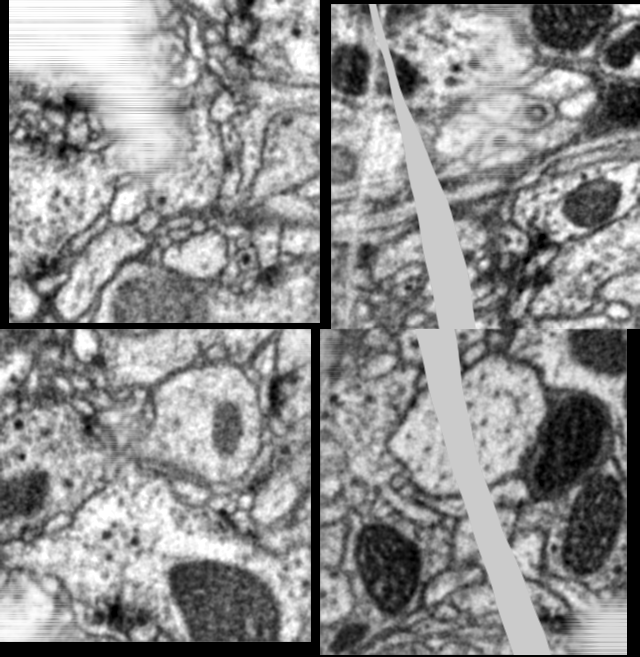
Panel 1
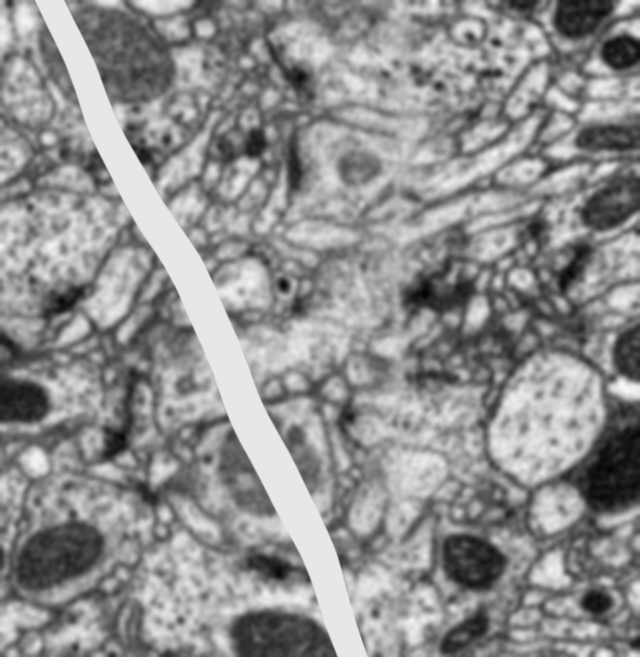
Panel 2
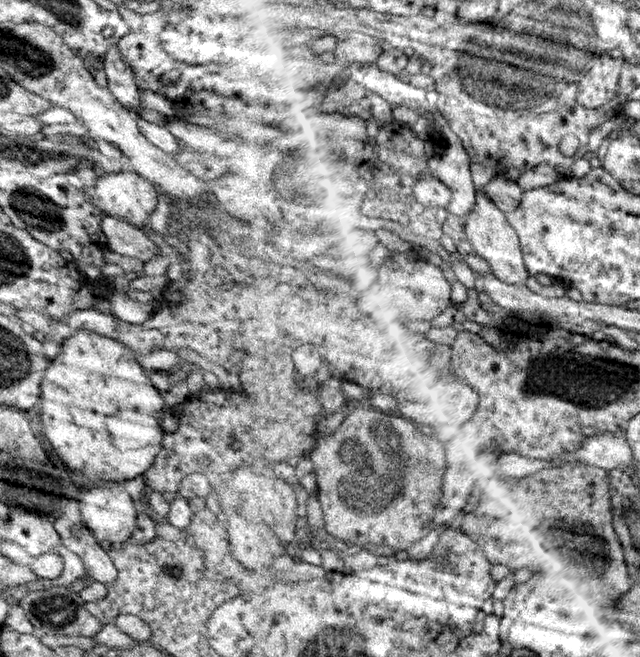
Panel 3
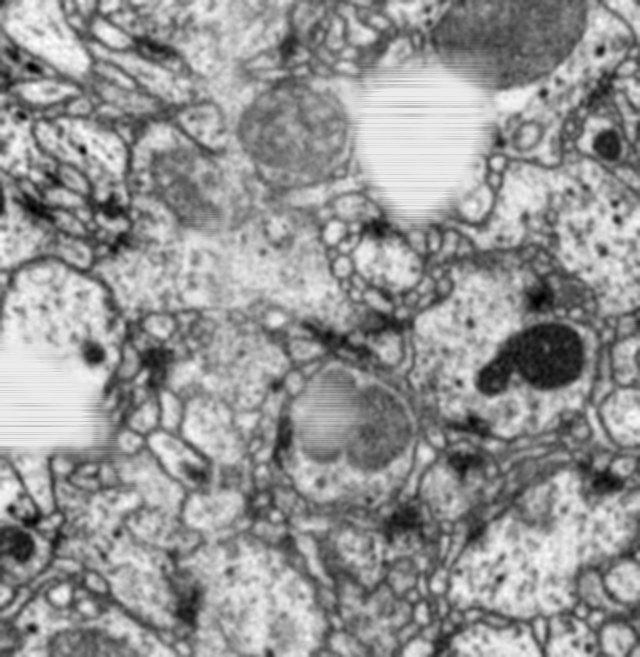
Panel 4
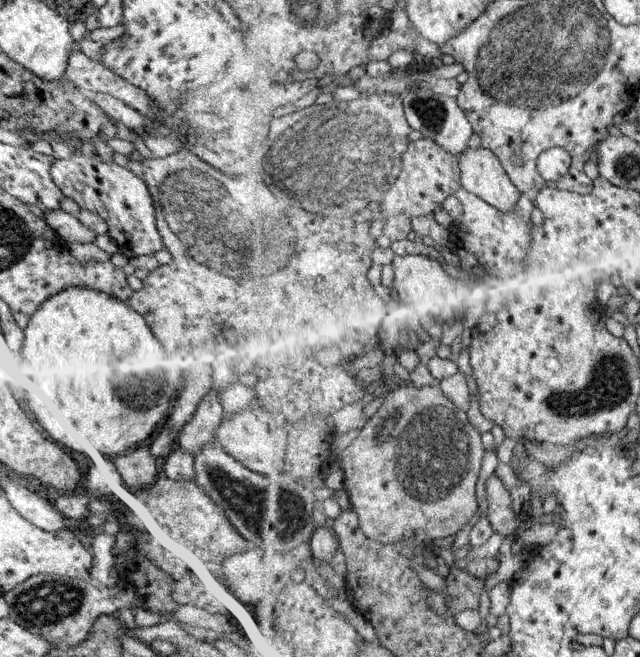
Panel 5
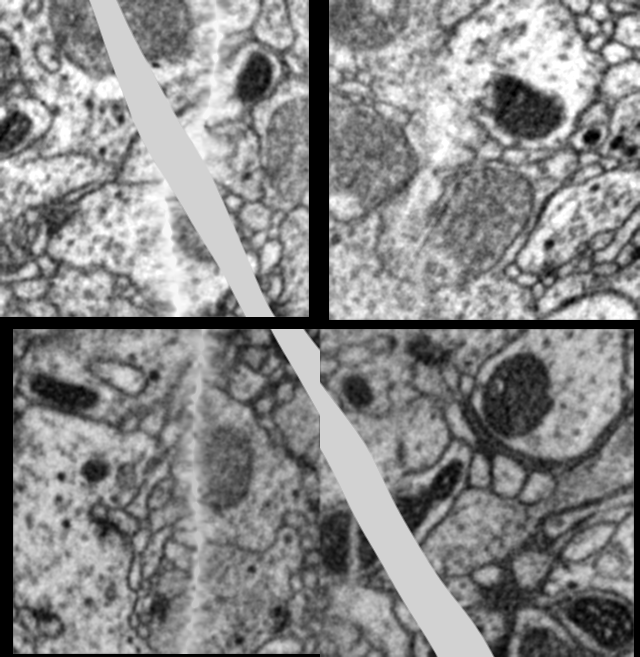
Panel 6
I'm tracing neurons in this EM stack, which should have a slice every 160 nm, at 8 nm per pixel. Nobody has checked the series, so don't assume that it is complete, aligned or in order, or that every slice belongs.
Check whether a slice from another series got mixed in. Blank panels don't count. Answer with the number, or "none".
none

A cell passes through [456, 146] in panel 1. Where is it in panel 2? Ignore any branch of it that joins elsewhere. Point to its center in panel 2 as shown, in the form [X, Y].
[478, 135]

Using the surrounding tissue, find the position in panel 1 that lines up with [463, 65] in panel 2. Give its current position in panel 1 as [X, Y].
[440, 58]

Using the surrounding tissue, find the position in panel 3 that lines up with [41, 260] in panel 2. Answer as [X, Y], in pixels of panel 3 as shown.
[580, 246]

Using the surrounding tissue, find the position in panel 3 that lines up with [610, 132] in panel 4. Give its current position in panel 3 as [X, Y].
[631, 152]

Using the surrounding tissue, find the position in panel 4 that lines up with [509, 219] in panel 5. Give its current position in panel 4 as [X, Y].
[479, 195]

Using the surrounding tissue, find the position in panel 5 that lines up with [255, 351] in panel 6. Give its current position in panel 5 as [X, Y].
[413, 331]

